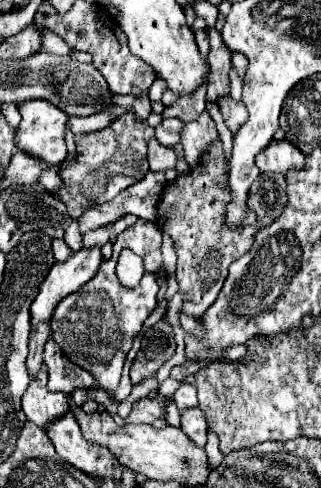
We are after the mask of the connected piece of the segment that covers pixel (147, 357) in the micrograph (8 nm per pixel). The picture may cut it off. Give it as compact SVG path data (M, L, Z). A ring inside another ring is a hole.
M158 321L142 337L140 351L136 353L130 365L132 385L138 385L146 377L154 377L156 371L174 355L174 351L176 351L176 343L170 323Z

